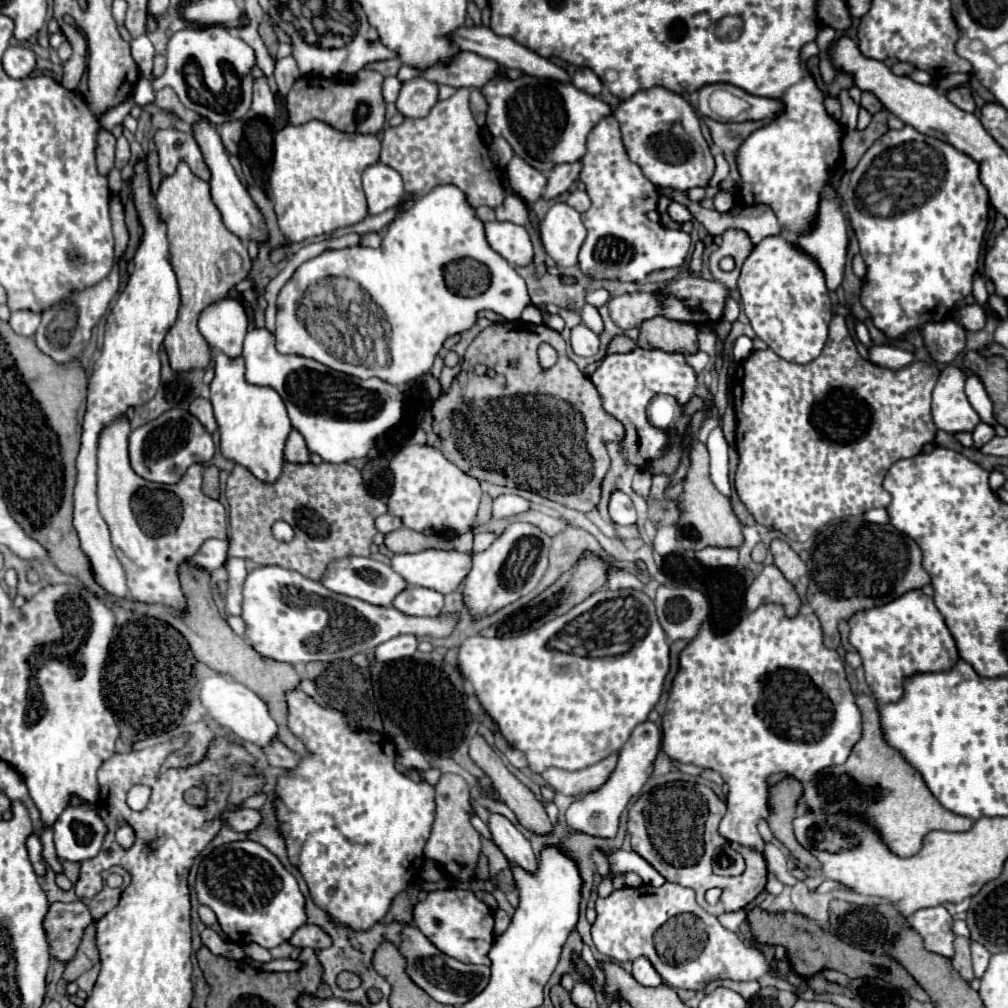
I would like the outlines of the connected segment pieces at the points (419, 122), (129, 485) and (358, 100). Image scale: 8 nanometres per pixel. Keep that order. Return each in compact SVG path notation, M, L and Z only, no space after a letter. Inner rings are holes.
M458 88L454 96L448 100L436 102L426 118L406 118L400 126L388 128L382 138L380 162L392 166L400 172L404 180L404 190L412 194L412 200L404 204L402 210L412 206L412 202L424 194L428 194L434 186L454 184L462 192L466 192L468 202L478 206L496 208L504 202L506 190L500 182L498 168L490 162L488 150L480 140L478 124L468 106L468 88Z
M118 416L112 420L98 438L98 508L102 518L106 520L112 536L112 546L116 550L118 560L124 566L126 572L126 584L132 594L132 598L140 602L150 604L168 604L172 608L184 610L186 598L180 588L178 580L178 566L190 554L194 554L204 540L208 538L226 538L228 526L226 526L226 510L220 502L204 496L202 492L202 464L194 464L188 468L184 478L178 484L164 486L156 482L148 482L140 478L128 460L128 436L130 436L130 424L126 416Z
M360 70L356 74L356 80L338 86L336 82L330 82L322 78L322 86L318 78L298 78L288 94L288 118L290 124L298 126L310 120L322 120L330 124L332 128L340 132L358 132L358 134L378 134L384 126L384 98L382 98L382 74L374 70ZM334 84L334 86L326 86Z

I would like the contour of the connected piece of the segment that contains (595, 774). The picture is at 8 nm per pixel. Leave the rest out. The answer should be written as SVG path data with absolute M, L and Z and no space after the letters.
M610 754L608 758L596 762L596 766L588 766L588 768L576 770L576 772L568 772L568 770L560 770L560 768L548 768L542 772L542 778L556 792L562 792L568 796L586 794L586 792L596 790L598 786L602 786L608 780L612 770L616 768L616 760L618 760L618 754Z

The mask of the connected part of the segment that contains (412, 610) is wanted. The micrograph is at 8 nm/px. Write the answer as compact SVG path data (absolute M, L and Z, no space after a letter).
M408 586L394 598L394 606L408 616L438 616L444 606L444 596L422 586Z

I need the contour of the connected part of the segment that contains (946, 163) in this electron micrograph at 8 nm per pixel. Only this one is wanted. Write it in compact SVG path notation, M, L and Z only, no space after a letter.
M904 126L902 130L888 130L880 140L876 140L866 154L860 158L858 166L852 170L850 174L850 184L844 196L844 204L850 216L850 224L856 232L856 238L860 242L860 254L866 260L868 266L868 274L866 274L866 282L862 288L862 304L864 308L870 312L872 322L876 324L876 328L880 328L888 338L900 338L904 336L910 328L920 328L924 326L928 320L932 320L932 314L952 314L952 308L964 300L968 294L972 294L972 278L978 270L978 254L980 254L980 246L982 246L982 238L988 226L988 212L990 212L990 202L988 202L988 192L982 186L980 178L978 178L978 164L958 152L954 146L924 136L918 130L914 130L912 126Z

